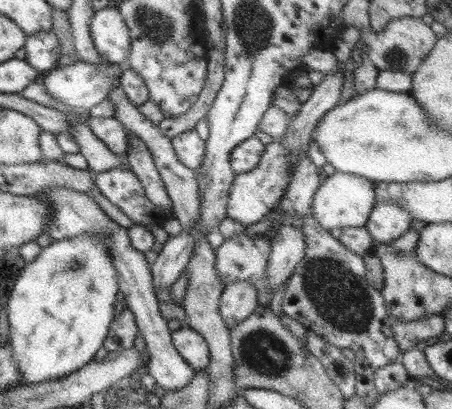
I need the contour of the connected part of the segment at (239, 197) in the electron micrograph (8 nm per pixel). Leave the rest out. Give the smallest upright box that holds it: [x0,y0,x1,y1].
[226,140,289,226]

